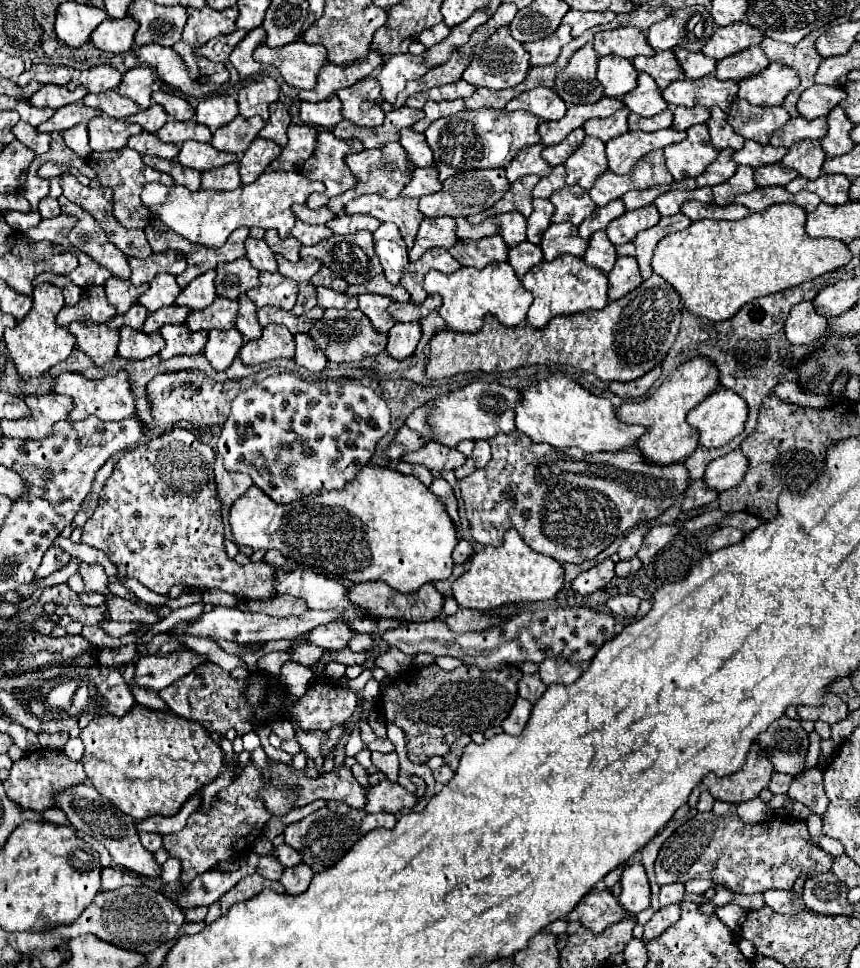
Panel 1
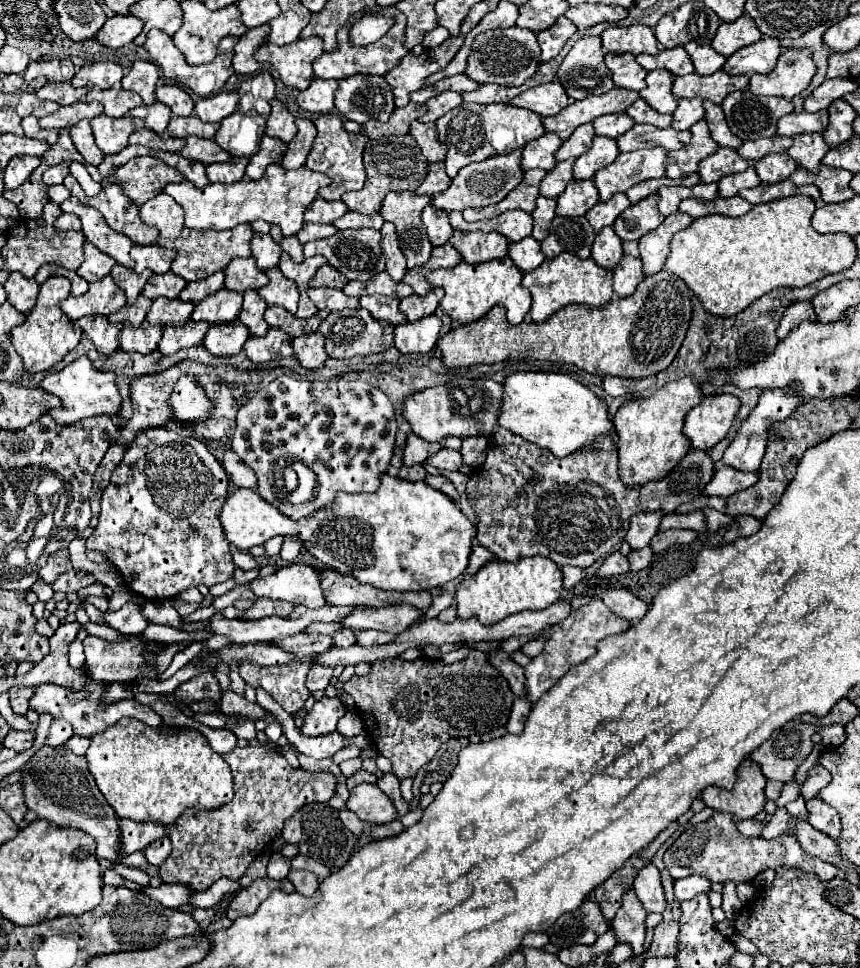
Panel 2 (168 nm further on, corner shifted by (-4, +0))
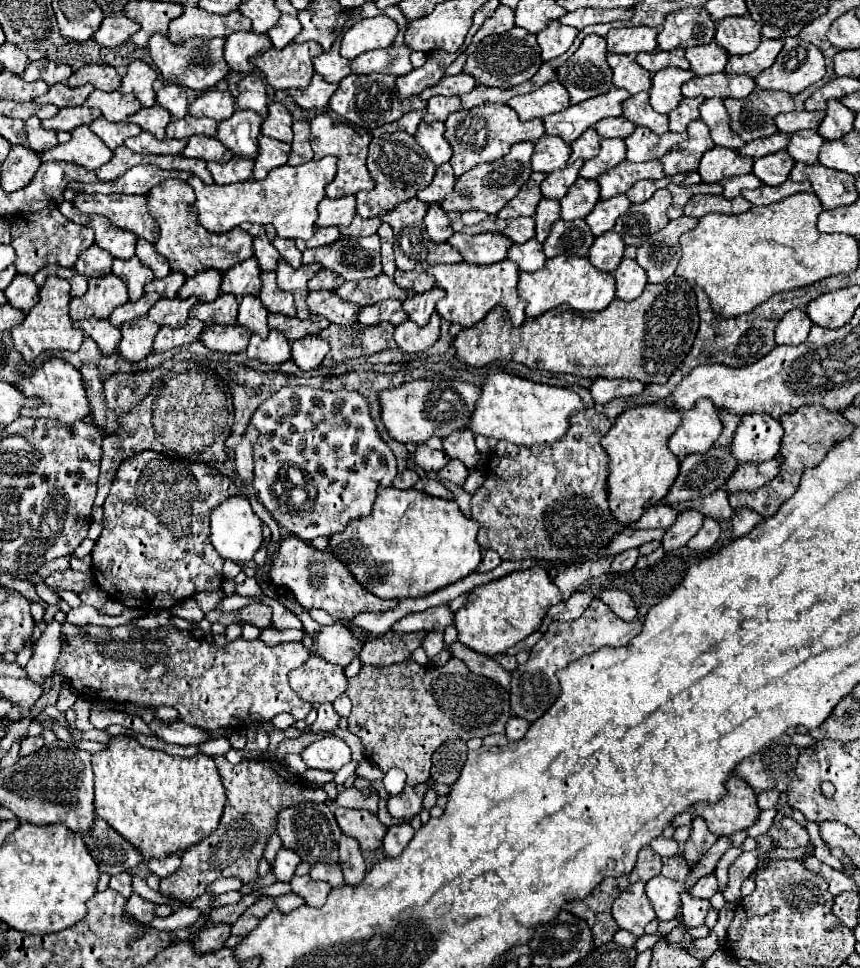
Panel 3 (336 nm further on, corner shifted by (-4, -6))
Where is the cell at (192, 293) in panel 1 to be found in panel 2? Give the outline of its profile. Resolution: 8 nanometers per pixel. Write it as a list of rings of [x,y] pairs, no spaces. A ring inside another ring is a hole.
[[[217,272],[217,274],[211,274],[209,278],[199,280],[199,282],[189,282],[183,288],[183,292],[179,294],[179,298],[187,300],[187,302],[199,302],[199,300],[203,300],[209,294],[219,292],[223,288],[223,280],[225,280],[223,272]]]

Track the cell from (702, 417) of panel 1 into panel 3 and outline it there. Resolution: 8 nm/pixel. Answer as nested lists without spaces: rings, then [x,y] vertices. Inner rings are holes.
[[[701,398],[693,408],[683,410],[681,424],[669,438],[669,448],[679,460],[689,454],[705,452],[719,438],[721,430],[723,424],[717,416],[717,408],[711,400]]]

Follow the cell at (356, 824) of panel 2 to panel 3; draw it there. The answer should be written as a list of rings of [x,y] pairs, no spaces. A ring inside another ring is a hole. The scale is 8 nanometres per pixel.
[[[343,836],[339,840],[339,862],[345,874],[347,886],[357,886],[365,878],[365,860],[359,850],[359,844],[355,840],[349,840],[349,836]]]

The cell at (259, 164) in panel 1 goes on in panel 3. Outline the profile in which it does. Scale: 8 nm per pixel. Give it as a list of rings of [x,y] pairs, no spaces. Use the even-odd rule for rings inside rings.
[[[261,136],[259,138],[259,154],[255,158],[255,168],[253,168],[253,178],[255,180],[265,180],[269,170],[287,164],[289,154],[291,154],[289,144]]]

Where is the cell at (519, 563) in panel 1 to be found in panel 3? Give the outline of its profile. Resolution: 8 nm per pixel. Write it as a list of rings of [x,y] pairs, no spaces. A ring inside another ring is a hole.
[[[541,566],[513,572],[509,576],[503,576],[501,580],[477,586],[469,598],[467,604],[455,612],[455,628],[457,628],[457,640],[483,654],[483,656],[499,656],[505,654],[511,646],[539,630],[541,620],[549,606],[561,602],[561,592],[549,578],[547,570]]]

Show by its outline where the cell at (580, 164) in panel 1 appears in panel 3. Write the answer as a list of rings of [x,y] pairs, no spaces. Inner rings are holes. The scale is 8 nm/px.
[[[621,138],[601,140],[599,154],[583,164],[583,168],[579,170],[579,176],[597,178],[597,176],[605,174],[607,170],[617,166],[621,160],[625,160],[625,152],[627,152],[627,146],[625,146],[625,140],[621,140]]]

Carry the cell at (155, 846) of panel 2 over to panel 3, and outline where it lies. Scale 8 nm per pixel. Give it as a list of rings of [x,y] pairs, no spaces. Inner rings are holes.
[[[167,856],[163,860],[149,860],[147,866],[153,874],[157,874],[159,878],[165,878],[165,876],[171,876],[181,866],[181,860],[179,856]]]

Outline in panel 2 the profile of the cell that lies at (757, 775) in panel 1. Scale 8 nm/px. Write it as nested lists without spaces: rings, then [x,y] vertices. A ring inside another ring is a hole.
[[[747,758],[737,770],[737,782],[731,790],[709,786],[701,798],[705,806],[717,812],[729,812],[737,820],[745,820],[763,812],[763,806],[767,802],[763,792],[765,784],[767,780],[761,774],[761,766]]]

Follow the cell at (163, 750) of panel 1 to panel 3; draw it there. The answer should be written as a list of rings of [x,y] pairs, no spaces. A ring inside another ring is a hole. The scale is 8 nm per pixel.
[[[115,736],[107,744],[107,750],[93,754],[91,762],[95,774],[95,814],[127,838],[145,860],[179,854],[207,838],[217,828],[225,804],[225,788],[213,758],[205,754],[197,754],[195,758],[169,756],[161,750],[143,748],[129,736]]]

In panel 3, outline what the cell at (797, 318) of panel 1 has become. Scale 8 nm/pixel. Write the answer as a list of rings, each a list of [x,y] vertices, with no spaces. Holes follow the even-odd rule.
[[[789,310],[785,318],[781,318],[775,330],[777,344],[801,344],[807,340],[813,322],[801,310]]]

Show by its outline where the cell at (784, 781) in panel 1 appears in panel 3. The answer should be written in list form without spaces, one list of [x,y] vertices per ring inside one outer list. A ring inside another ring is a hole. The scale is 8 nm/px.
[[[765,790],[765,792],[759,792],[757,794],[757,806],[761,810],[773,808],[777,804],[777,800],[779,800],[779,792],[777,790]]]

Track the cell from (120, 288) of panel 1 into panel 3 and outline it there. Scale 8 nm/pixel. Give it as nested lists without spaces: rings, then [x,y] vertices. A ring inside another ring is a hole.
[[[133,256],[129,260],[115,258],[113,260],[113,274],[119,276],[127,284],[129,300],[133,300],[133,302],[143,294],[143,286],[153,280],[153,272],[149,268],[145,268],[137,260],[137,256]]]

